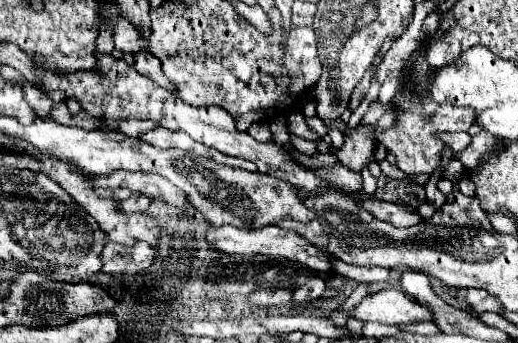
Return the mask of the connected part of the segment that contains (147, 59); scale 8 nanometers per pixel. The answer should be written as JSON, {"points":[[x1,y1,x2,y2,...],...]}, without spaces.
{"points":[[141,52,141,54,135,54,135,70,139,74,143,74,145,78,151,78,155,84,171,90,171,82,169,78,161,72,161,62,153,56,153,54,147,54,147,52]]}

